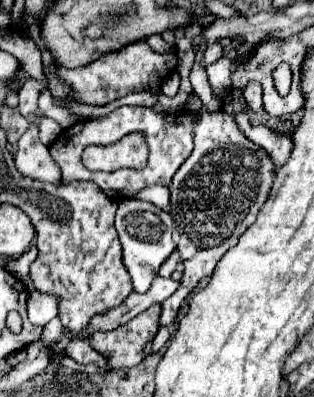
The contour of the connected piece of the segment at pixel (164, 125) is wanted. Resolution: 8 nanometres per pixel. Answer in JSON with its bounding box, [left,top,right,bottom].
[51,106,195,200]

